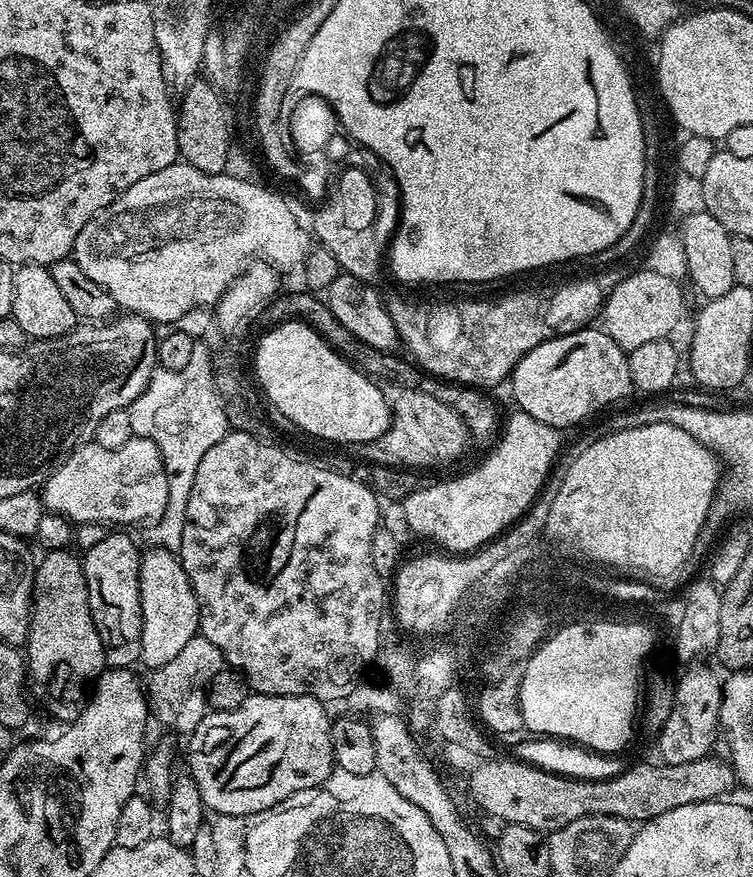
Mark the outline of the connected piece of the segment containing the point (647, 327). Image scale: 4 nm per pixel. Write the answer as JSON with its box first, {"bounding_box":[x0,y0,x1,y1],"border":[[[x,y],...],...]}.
{"bounding_box":[602,270,684,350],"border":[[[643,270],[617,282],[607,293],[602,309],[603,331],[618,346],[633,350],[655,340],[669,339],[684,316],[684,292],[677,281],[663,274]]]}

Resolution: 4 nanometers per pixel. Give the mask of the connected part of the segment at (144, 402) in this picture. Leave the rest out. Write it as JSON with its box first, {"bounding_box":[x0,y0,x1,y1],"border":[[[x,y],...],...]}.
{"bounding_box":[128,342,230,553],"border":[[[204,342],[194,346],[190,363],[183,370],[166,372],[157,367],[152,372],[146,390],[142,392],[128,409],[131,430],[135,437],[144,437],[154,442],[162,454],[169,487],[169,500],[165,512],[155,521],[152,542],[161,548],[179,553],[182,546],[182,530],[186,526],[186,502],[190,502],[190,486],[194,486],[194,474],[202,454],[210,450],[230,430],[224,400],[218,394],[212,377],[213,353],[208,352]]]}

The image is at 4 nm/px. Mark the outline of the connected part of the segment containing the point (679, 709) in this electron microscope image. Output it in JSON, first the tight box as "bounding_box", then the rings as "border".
{"bounding_box":[655,666,723,764],"border":[[[688,666],[688,668],[684,672],[684,677],[681,678],[679,681],[678,679],[675,681],[674,684],[674,706],[670,710],[670,718],[666,718],[666,726],[662,726],[662,730],[660,733],[655,737],[656,744],[660,747],[660,756],[659,759],[663,761],[665,764],[681,764],[682,762],[694,762],[698,758],[702,758],[703,756],[709,755],[713,751],[712,743],[716,740],[716,734],[718,736],[718,729],[720,728],[720,720],[719,720],[719,710],[722,706],[722,696],[723,690],[721,688],[721,677],[716,677],[714,673],[711,672],[708,668],[692,668],[696,666]]]}

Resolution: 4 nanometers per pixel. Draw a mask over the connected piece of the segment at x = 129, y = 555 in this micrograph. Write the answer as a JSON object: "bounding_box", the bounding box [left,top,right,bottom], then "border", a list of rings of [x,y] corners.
{"bounding_box":[82,530,142,668],"border":[[[112,530],[109,531],[108,536],[102,539],[96,546],[91,546],[88,551],[85,551],[82,556],[82,563],[84,566],[84,573],[86,574],[86,586],[90,594],[90,614],[94,618],[94,626],[98,626],[98,634],[104,643],[104,654],[106,657],[106,664],[108,668],[132,668],[141,663],[140,651],[142,650],[142,598],[140,597],[140,557],[142,555],[141,549],[136,549],[136,544],[127,536],[127,531]]]}

